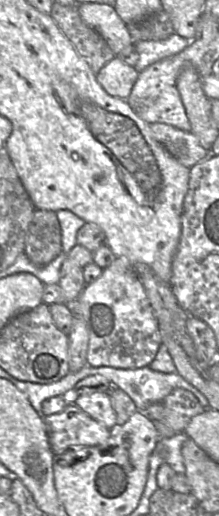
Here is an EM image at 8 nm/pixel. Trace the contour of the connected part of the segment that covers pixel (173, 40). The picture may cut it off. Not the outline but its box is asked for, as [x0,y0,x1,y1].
[134,34,191,72]

